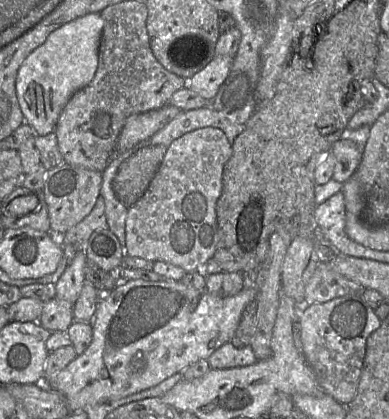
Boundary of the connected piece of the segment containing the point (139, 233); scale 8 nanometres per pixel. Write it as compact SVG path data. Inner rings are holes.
M203 127L174 140L144 196L128 209L124 250L148 261L163 261L188 272L203 270L219 247L216 203L232 142L216 127Z

